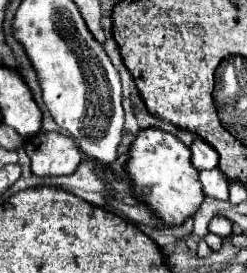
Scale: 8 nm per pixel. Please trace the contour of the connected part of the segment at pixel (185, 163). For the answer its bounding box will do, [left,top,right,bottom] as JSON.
[126,128,204,226]

